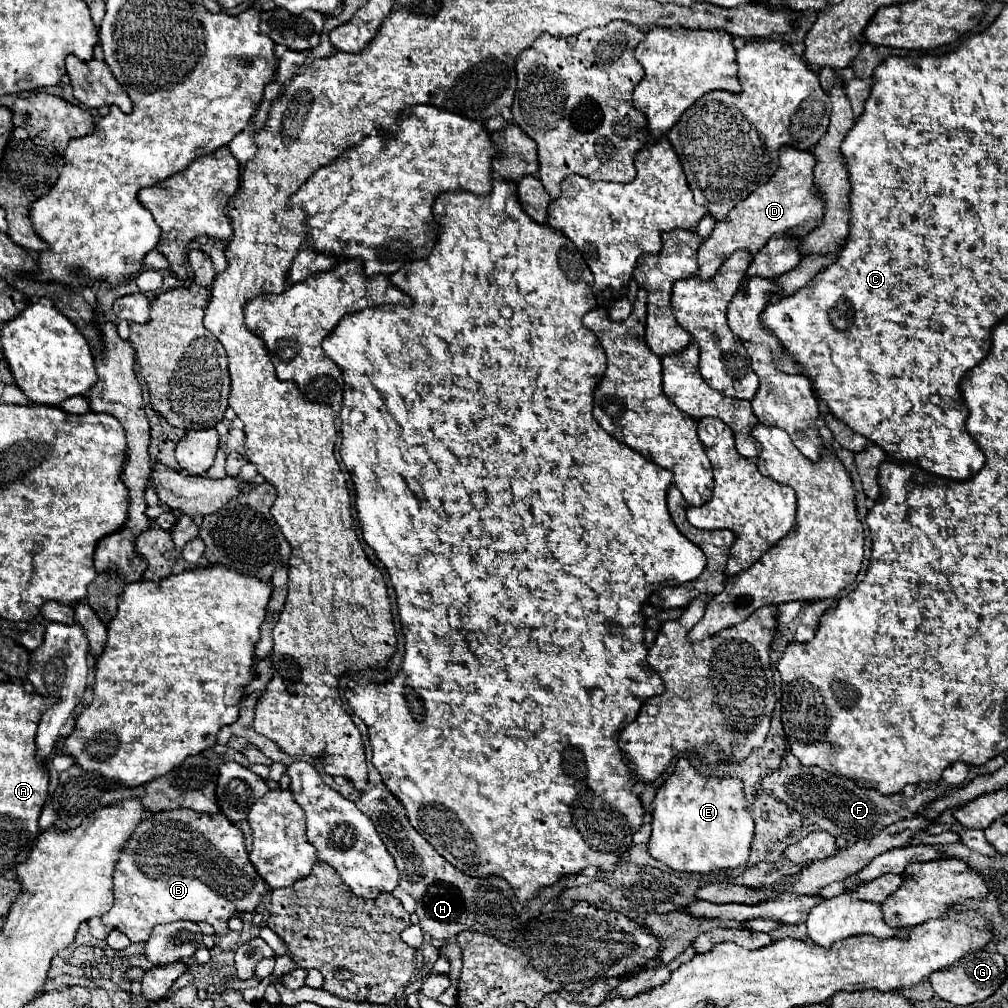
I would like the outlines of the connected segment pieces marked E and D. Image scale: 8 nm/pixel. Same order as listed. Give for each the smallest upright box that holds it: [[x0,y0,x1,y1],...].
[[649,758,755,874],[697,145,823,280]]

